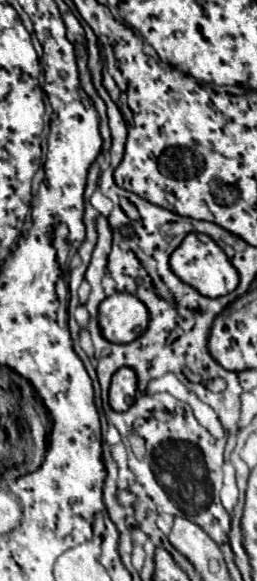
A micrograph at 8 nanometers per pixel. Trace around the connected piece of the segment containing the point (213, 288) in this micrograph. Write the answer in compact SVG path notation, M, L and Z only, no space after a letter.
M192 232L189 233L181 242L180 246L170 256L170 268L172 272L186 284L190 284L192 288L196 288L202 296L208 298L218 298L218 296L226 296L230 294L240 278L238 278L238 270L232 266L232 262L228 260L228 256L213 240L206 234Z

